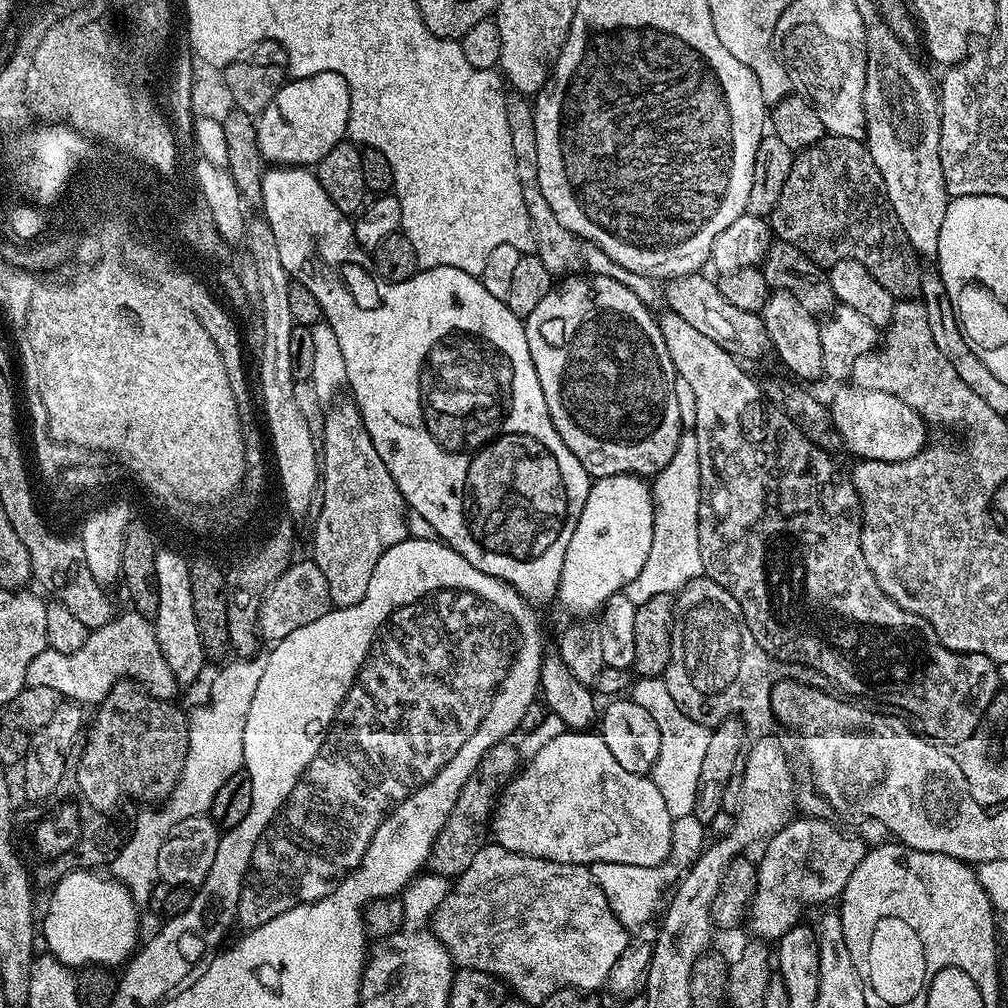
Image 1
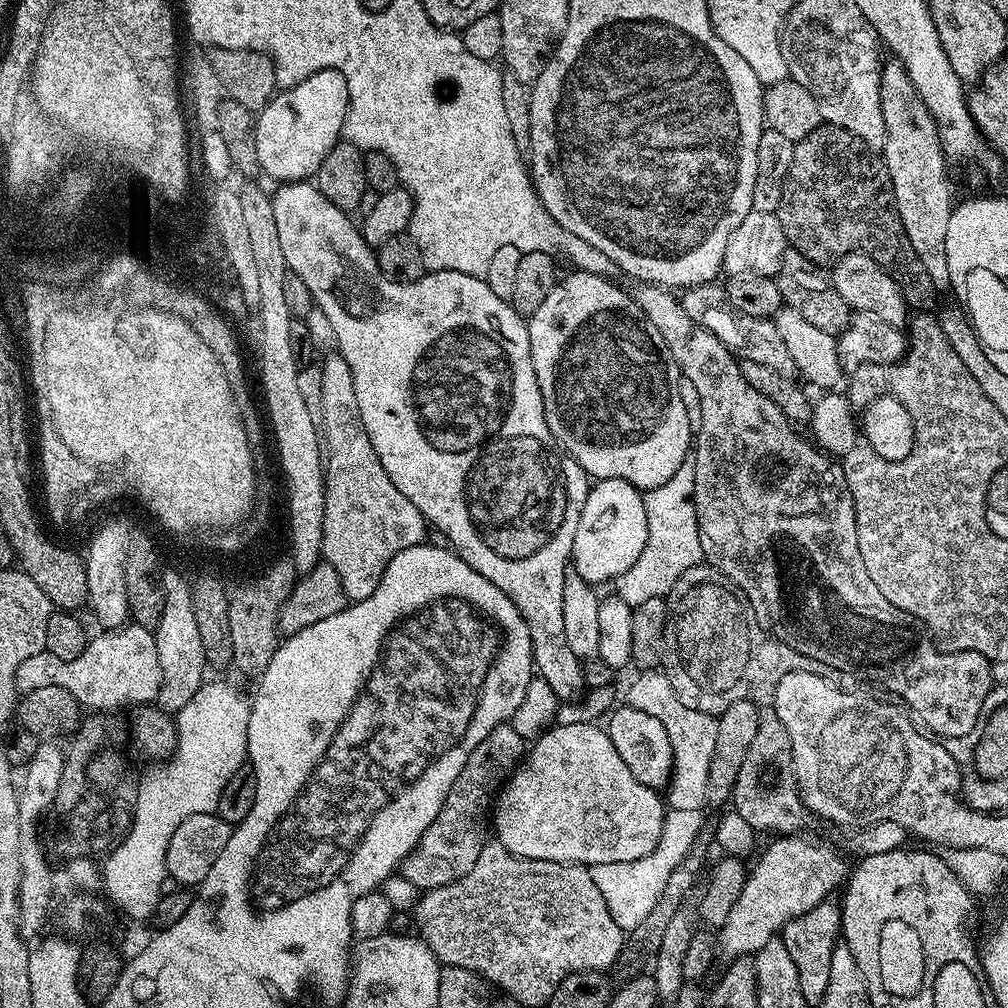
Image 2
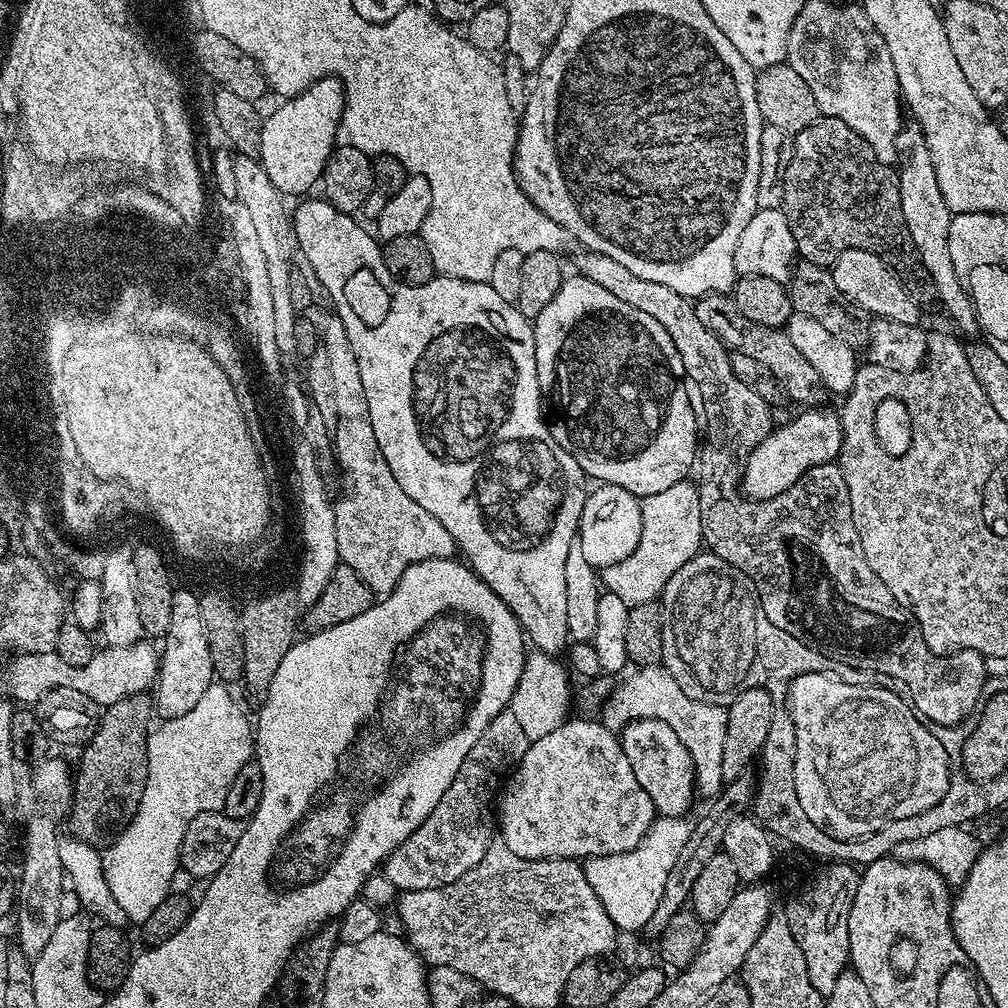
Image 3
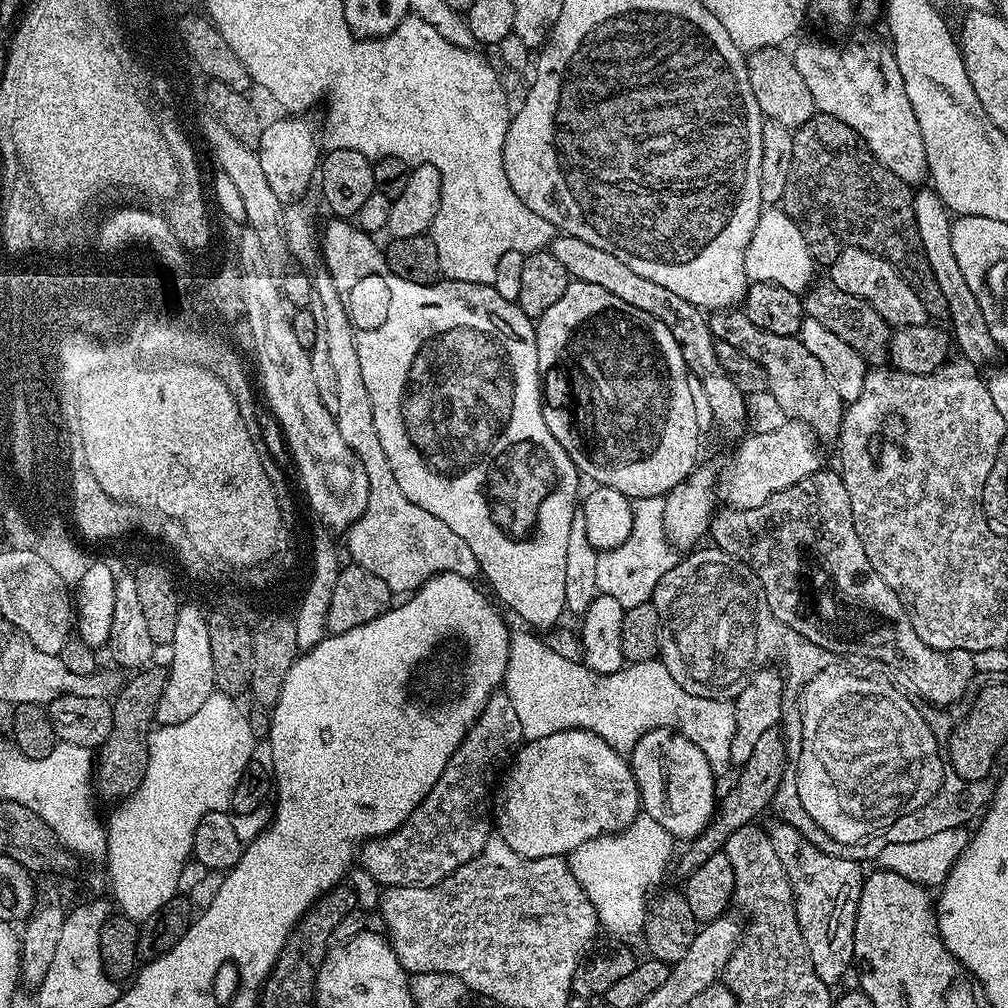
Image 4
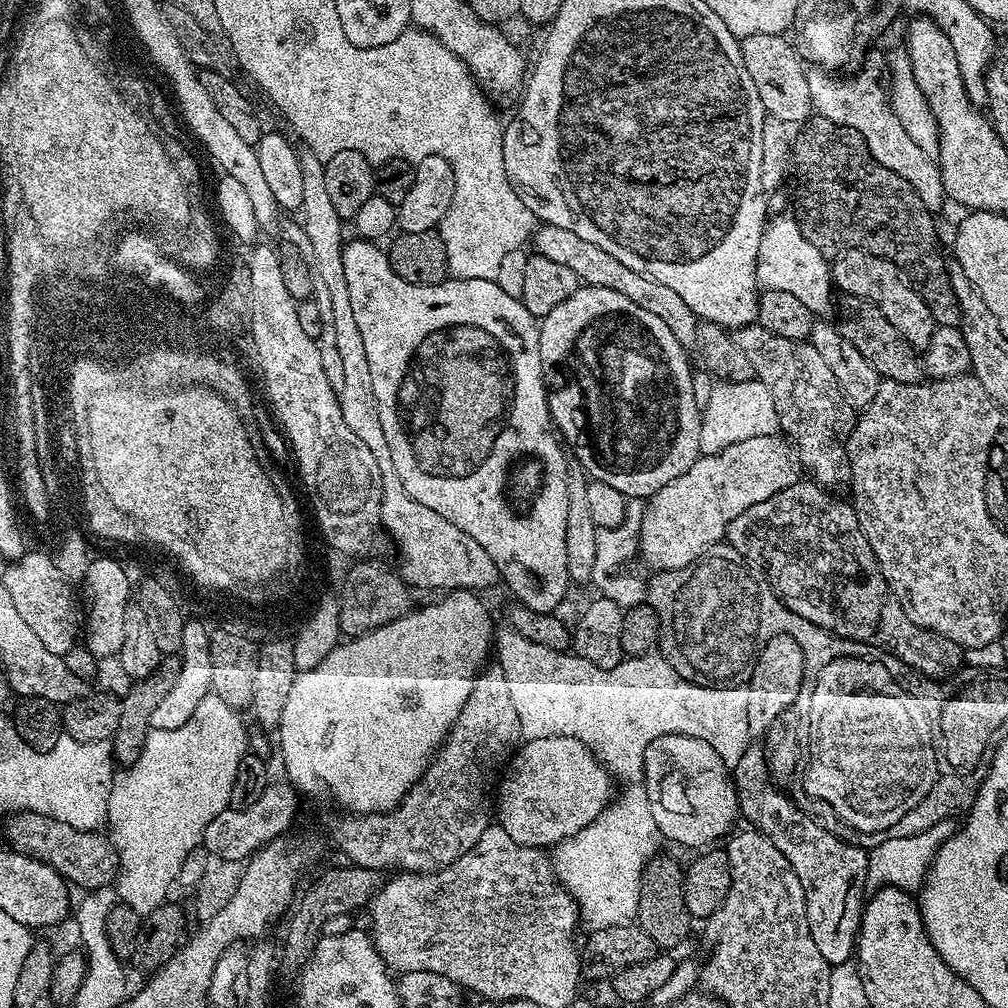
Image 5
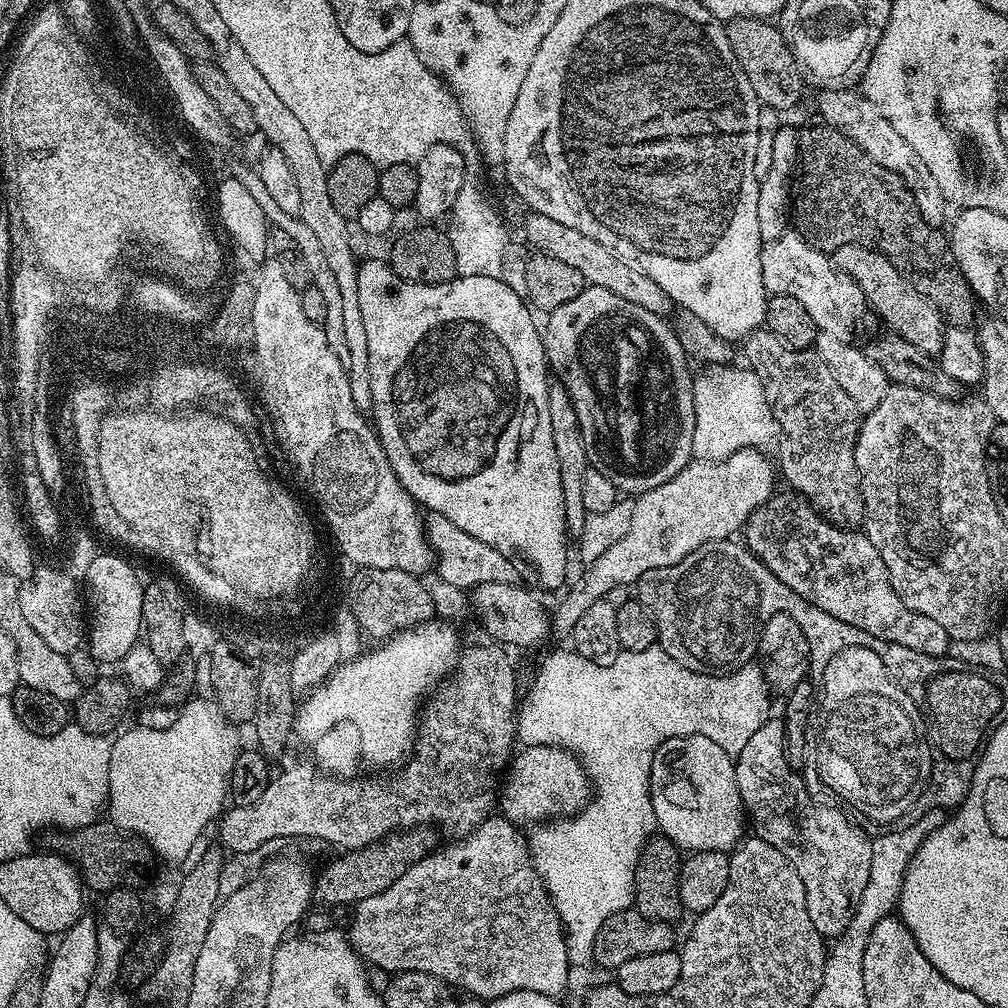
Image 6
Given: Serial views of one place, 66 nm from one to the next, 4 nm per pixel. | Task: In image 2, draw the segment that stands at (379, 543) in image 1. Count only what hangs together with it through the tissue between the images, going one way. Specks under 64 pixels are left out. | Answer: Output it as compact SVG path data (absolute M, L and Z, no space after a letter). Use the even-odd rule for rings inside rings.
M333 354L322 362L322 379L323 379L323 419L322 427L322 444L326 449L326 487L324 489L324 550L323 559L338 574L338 578L342 582L344 592L347 594L349 601L365 600L370 594L374 594L374 590L380 584L382 574L386 570L386 566L390 561L398 555L399 552L414 546L415 544L425 543L424 528L426 529L426 521L424 515L418 510L418 506L414 506L414 502L410 502L410 498L406 498L406 494L402 494L402 490L398 490L398 486L394 486L394 482L390 482L390 478L386 474L386 470L382 470L382 462L378 458L378 454L374 450L374 446L370 442L370 438L366 434L366 430L362 426L362 414L358 414L358 394L354 394L354 374L350 374L350 366L346 364L346 358L339 354Z

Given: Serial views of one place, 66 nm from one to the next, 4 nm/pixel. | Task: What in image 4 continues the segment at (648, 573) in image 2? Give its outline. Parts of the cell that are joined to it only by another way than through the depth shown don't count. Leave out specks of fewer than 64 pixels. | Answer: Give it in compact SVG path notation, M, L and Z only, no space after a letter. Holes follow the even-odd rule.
M651 496L650 498L638 498L632 501L632 529L628 535L628 541L620 545L615 550L608 550L602 556L602 568L612 580L607 578L601 579L598 584L599 591L606 596L618 598L621 606L633 608L634 606L642 606L649 603L652 599L652 592L656 588L656 580L640 580L644 576L644 559L652 556L655 552L660 552L660 572L670 570L676 565L678 552L675 547L666 545L666 533L664 531L664 497ZM620 572L628 572L628 576L632 580L616 580L620 576Z

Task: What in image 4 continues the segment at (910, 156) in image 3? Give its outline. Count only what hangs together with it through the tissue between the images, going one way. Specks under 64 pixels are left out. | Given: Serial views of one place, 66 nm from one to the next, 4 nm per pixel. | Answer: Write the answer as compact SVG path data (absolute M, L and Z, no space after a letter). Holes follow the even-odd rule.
M924 186L913 195L914 222L918 226L918 238L922 242L922 250L926 254L926 260L930 262L930 270L934 270L934 278L938 278L938 290L942 290L946 317L952 323L950 336L960 347L959 355L974 365L984 366L987 360L998 356L998 349L994 338L988 329L986 314L982 314L980 300L976 297L976 291L966 282L962 275L962 269L958 261L954 259L954 246L952 245L952 220L948 207L938 198L931 187Z

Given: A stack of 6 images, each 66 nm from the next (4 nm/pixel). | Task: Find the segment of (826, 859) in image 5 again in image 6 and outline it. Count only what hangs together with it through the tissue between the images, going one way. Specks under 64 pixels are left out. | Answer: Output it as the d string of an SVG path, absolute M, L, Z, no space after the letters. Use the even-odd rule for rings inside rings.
M769 718L765 720L750 742L742 746L740 755L735 757L736 781L740 797L744 803L744 811L756 823L755 835L770 842L779 853L790 860L798 877L805 886L806 908L818 934L825 938L838 938L850 926L850 918L854 918L858 902L862 898L862 890L866 890L866 882L870 878L870 854L872 840L860 828L855 828L836 808L823 808L812 801L810 793L804 789L799 771L795 771L785 756L785 730L783 719Z

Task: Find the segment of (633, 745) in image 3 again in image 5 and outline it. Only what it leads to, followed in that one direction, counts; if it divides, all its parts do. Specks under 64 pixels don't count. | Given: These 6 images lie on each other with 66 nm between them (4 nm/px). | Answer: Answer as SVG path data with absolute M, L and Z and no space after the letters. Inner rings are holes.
M666 734L662 738L654 738L654 742L646 746L642 781L650 812L665 841L673 840L676 844L685 844L688 848L700 850L723 841L733 831L732 823L736 816L738 820L740 812L740 799L736 797L736 786L730 770L724 765L722 758L718 758L714 748L706 742L682 734Z

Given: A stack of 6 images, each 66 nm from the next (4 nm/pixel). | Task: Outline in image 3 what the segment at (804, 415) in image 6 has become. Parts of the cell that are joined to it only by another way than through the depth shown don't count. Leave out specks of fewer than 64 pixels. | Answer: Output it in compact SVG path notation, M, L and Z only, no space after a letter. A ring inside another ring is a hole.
M724 294L699 297L695 305L702 326L711 330L729 349L748 354L768 366L780 384L783 395L789 396L794 403L800 404L796 406L816 406L819 405L816 403L826 396L826 389L818 378L814 366L810 366L810 362L806 362L806 358L795 348L794 342L790 342L784 328L758 326L758 322L750 322L750 318L742 318L742 314L738 314L731 298Z

